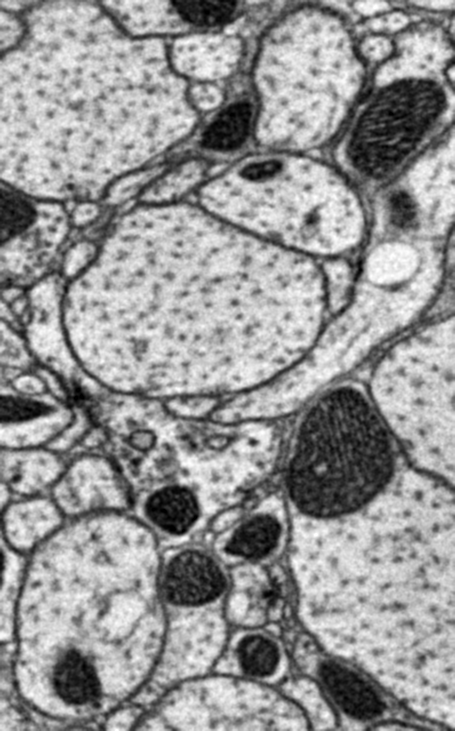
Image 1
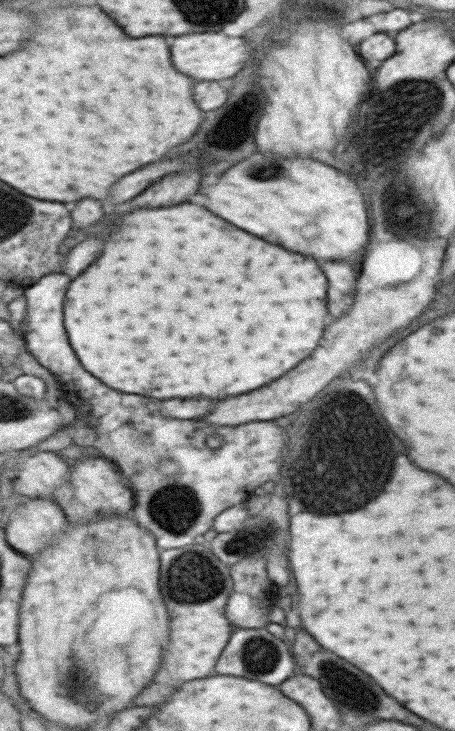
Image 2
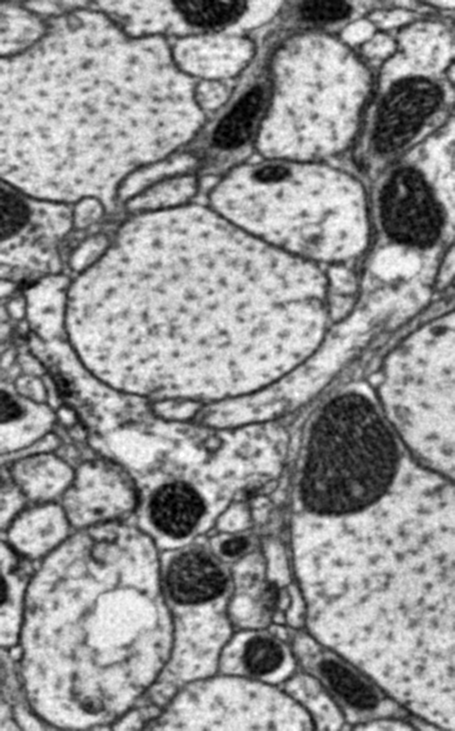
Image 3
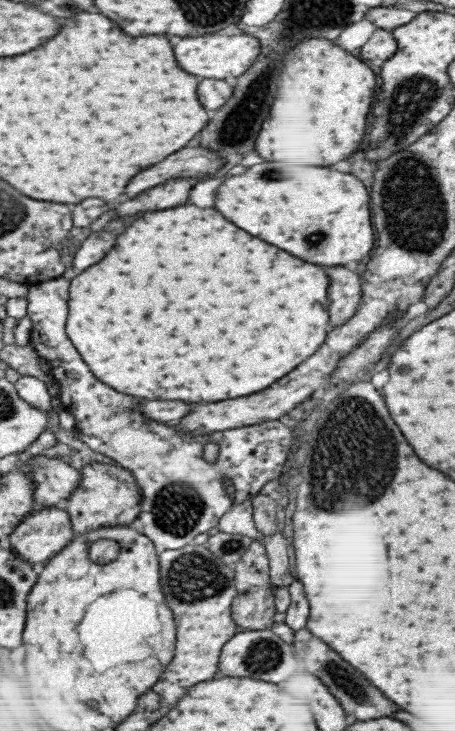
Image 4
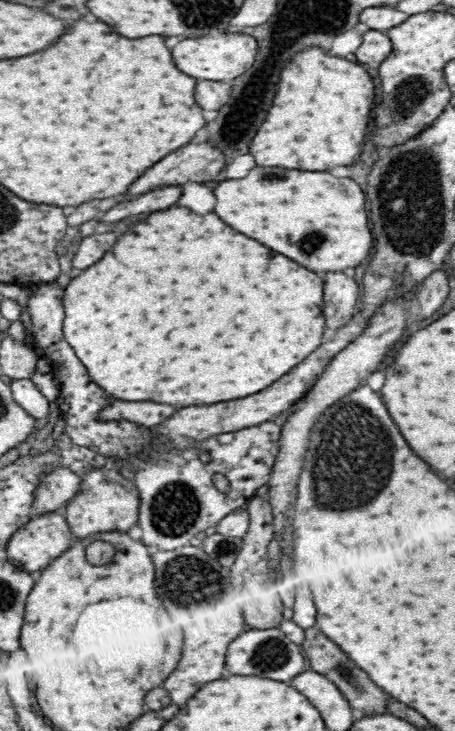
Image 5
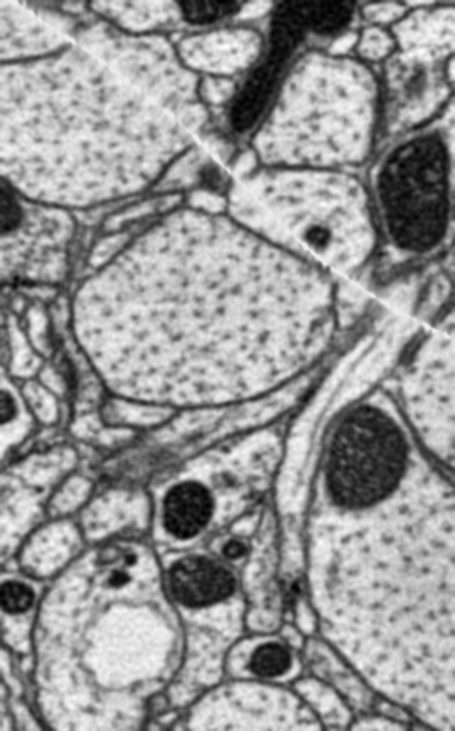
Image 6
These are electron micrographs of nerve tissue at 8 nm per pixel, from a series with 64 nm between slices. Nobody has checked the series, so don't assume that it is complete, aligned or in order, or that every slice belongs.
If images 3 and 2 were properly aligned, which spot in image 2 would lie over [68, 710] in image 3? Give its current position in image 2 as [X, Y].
[68, 710]

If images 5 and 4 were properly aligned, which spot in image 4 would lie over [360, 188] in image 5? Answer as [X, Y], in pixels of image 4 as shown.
[365, 186]

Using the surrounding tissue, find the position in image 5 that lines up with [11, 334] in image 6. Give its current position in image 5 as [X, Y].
[2, 333]

